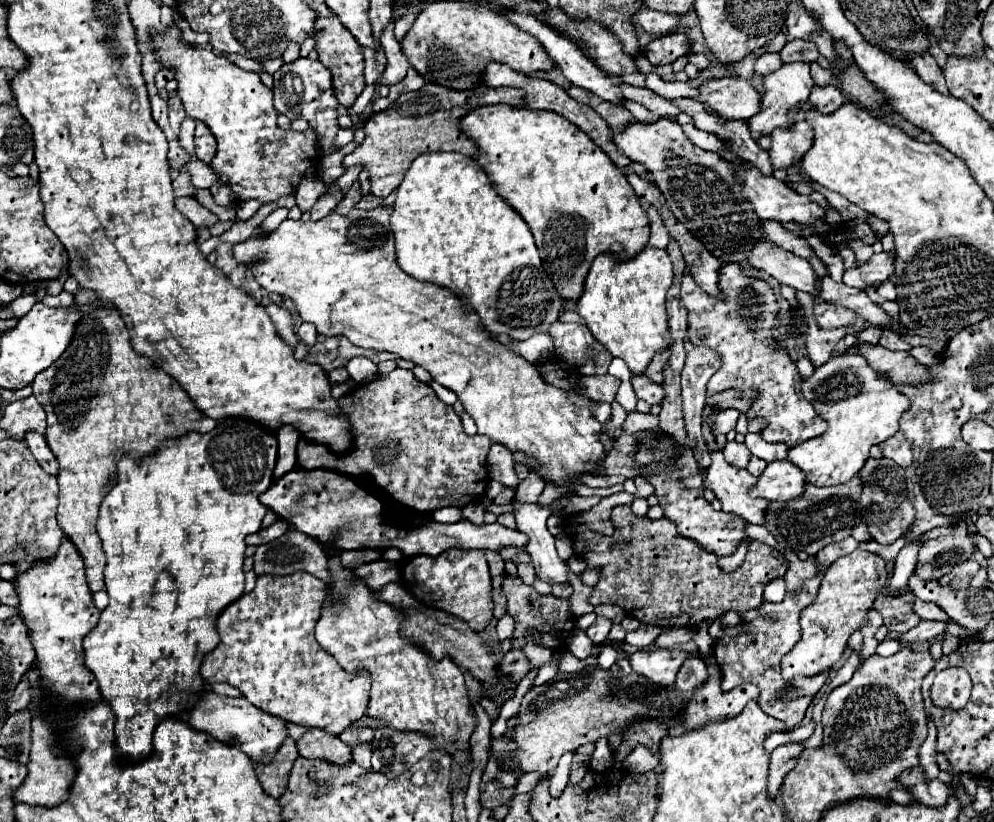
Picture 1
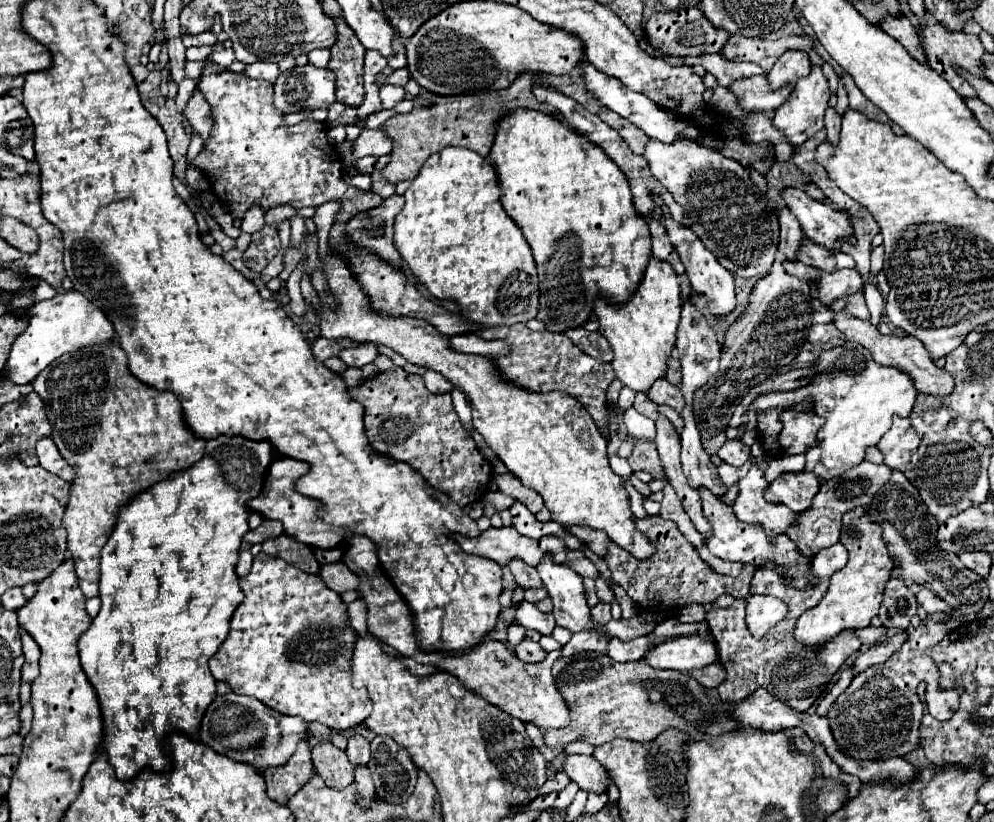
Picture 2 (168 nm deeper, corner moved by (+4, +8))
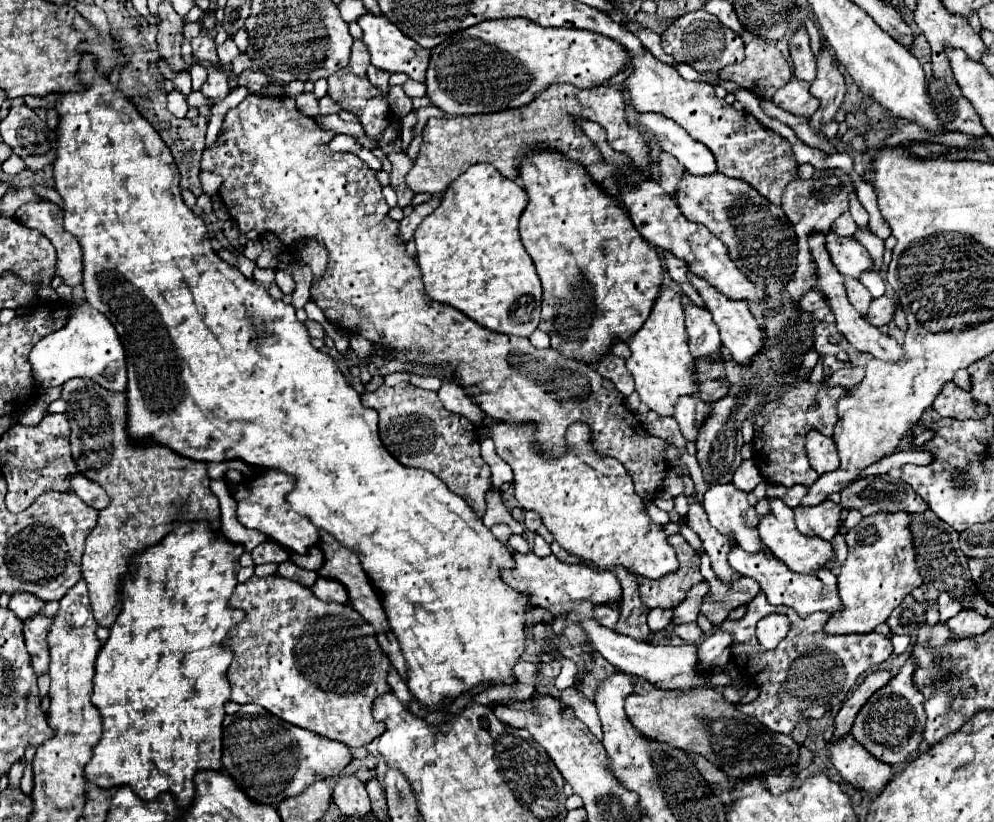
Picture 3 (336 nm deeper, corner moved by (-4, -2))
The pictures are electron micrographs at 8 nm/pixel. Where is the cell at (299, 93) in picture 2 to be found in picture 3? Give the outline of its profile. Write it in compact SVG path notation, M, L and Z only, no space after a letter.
M303 91L301 95L295 97L295 105L307 117L317 117L319 115L319 99L313 93Z

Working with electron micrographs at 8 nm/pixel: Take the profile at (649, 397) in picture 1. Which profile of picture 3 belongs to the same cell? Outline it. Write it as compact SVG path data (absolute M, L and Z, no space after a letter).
M685 395L681 399L677 399L675 403L675 419L681 425L681 433L687 441L695 441L697 433L699 433L699 423L703 423L703 419L707 417L707 411L711 409L709 403L701 401L699 397L693 395Z

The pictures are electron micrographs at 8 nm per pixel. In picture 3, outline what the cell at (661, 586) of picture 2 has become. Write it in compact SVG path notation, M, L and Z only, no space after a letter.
M673 533L667 537L667 541L675 547L677 559L679 559L679 569L675 573L669 573L661 579L643 579L637 575L637 585L639 585L639 595L641 601L653 609L675 609L687 595L687 591L703 583L703 575L699 573L699 555L695 549L683 539L683 535Z

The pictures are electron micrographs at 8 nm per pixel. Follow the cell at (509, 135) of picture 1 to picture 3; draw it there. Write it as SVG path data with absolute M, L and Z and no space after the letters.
M531 149L517 157L517 167L519 167L519 179L523 181L523 189L529 197L527 207L523 209L523 213L519 217L519 233L521 233L521 241L527 249L527 253L531 255L531 259L537 267L537 275L543 285L543 311L541 311L539 329L551 337L551 347L557 349L561 355L567 355L567 357L573 357L573 359L579 359L585 363L593 363L595 359L601 359L609 351L613 341L627 341L645 323L645 319L655 303L655 295L659 295L661 281L663 281L663 265L661 265L659 253L651 243L647 243L647 239L643 239L639 235L639 231L635 231L635 225L631 223L631 215L627 213L627 209L623 205L619 205L615 197L611 197L609 193L603 193L603 189L593 181L593 177L587 173L587 169L583 165L579 165L577 161L571 161L553 149L545 149L545 151Z

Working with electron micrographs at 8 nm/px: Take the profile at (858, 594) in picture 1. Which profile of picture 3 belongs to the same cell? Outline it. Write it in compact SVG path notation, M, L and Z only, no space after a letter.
M873 513L863 517L853 529L845 529L843 537L849 547L847 561L839 573L839 597L843 607L829 617L823 631L827 635L847 633L871 633L879 623L885 623L891 611L923 583L915 565L915 551L909 533L909 515L897 513Z

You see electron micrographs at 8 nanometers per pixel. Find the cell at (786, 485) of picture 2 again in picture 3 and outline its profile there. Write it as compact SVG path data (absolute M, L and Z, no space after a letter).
M823 501L815 507L797 505L793 509L793 513L795 513L797 529L805 535L819 535L819 537L831 541L833 535L839 531L841 507L833 501Z

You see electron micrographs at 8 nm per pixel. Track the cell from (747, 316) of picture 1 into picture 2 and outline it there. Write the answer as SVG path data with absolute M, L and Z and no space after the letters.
M787 409L781 415L783 431L779 435L779 443L787 455L807 453L811 445L817 441L817 431L825 423L817 413L799 413L795 409Z

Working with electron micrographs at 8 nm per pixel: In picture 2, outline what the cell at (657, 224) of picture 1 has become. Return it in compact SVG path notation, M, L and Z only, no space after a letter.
M651 221L649 227L651 227L651 239L653 239L653 257L661 257L661 261L671 263L671 267L675 269L677 275L683 275L685 273L683 263L679 261L673 245L669 243L669 237L667 237L667 231L665 231L663 223Z

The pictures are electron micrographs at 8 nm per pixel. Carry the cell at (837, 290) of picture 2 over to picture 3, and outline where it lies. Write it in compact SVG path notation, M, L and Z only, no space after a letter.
M811 289L807 295L803 295L803 299L799 301L799 307L805 309L805 311L811 311L813 317L819 319L819 321L829 321L831 323L835 319L825 295L817 289Z

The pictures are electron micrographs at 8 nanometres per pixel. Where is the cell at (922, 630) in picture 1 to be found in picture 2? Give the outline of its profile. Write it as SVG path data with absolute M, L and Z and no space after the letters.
M905 631L899 633L899 635L895 635L895 637L889 637L889 639L883 641L883 643L877 643L877 645L869 647L867 651L863 651L863 653L855 659L855 663L853 663L853 675L863 673L863 669L867 669L867 667L871 667L871 665L879 665L879 663L887 661L887 659L903 645L903 641L905 641Z

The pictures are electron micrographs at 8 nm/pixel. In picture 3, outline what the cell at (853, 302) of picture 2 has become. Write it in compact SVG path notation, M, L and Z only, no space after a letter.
M879 297L879 299L873 299L871 305L869 305L869 311L865 315L865 319L875 325L875 327L883 327L887 325L891 319L893 319L893 313L897 309L899 301L897 299L889 299L889 297Z

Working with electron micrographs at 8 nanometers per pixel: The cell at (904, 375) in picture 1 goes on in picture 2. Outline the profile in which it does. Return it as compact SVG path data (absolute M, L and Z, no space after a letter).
M833 313L833 323L835 327L849 339L855 341L859 345L863 345L873 359L879 365L887 365L887 367L899 367L901 371L905 371L907 375L913 377L915 387L919 393L927 393L927 395L935 395L935 397L945 397L947 393L951 393L951 389L955 387L955 381L951 375L947 375L945 369L939 369L931 359L927 349L923 347L923 343L915 337L897 337L897 335L883 335L879 333L879 329L871 323L871 321L861 321L857 317L853 317L851 313Z

